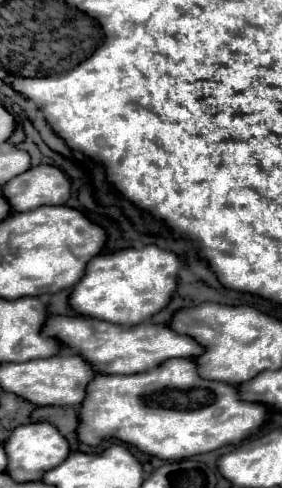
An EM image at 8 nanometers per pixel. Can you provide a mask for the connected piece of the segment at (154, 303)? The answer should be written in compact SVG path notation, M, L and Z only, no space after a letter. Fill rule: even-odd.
M146 245L142 249L122 249L116 253L100 253L86 265L82 279L68 295L68 305L84 317L116 325L142 323L168 305L176 289L178 269L180 259L156 245Z

